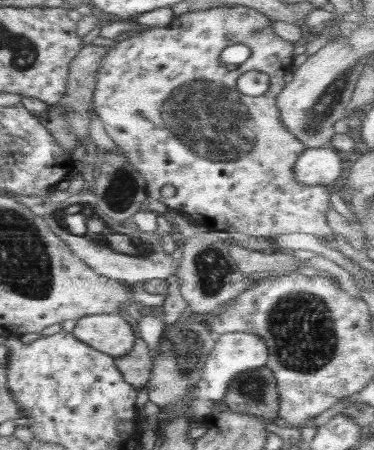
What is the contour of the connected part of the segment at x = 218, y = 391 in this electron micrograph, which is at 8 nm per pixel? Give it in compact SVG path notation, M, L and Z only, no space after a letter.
M242 332L226 333L216 338L214 348L212 348L204 362L202 376L192 388L192 395L185 396L191 396L194 400L199 399L202 401L222 400L230 380L234 380L236 376L240 376L242 372L246 372L248 369L266 365L267 357L267 346L258 335Z

